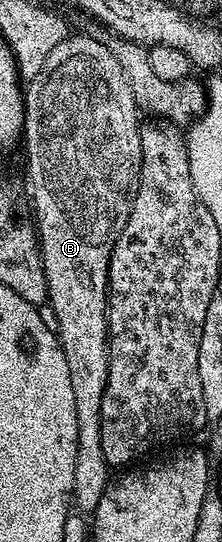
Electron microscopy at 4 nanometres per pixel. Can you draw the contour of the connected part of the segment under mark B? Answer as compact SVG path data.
M83 33L69 34L46 57L42 69L35 79L27 84L24 91L24 130L22 132L22 147L28 150L28 187L32 190L32 199L36 202L36 219L34 226L40 241L40 260L44 263L46 285L48 286L47 306L52 306L51 318L54 320L56 338L60 340L60 347L66 353L66 365L70 365L70 389L74 389L74 413L78 417L78 449L74 461L74 485L72 486L72 501L75 510L80 513L95 512L98 501L102 501L104 490L110 482L110 468L106 457L102 453L102 397L106 393L108 384L108 270L110 257L122 229L126 229L126 221L134 209L134 201L139 189L144 166L144 144L140 141L142 126L141 112L134 101L134 93L128 84L126 73L122 73L122 65L118 65L118 57L110 53L106 43L94 41L89 35Z

